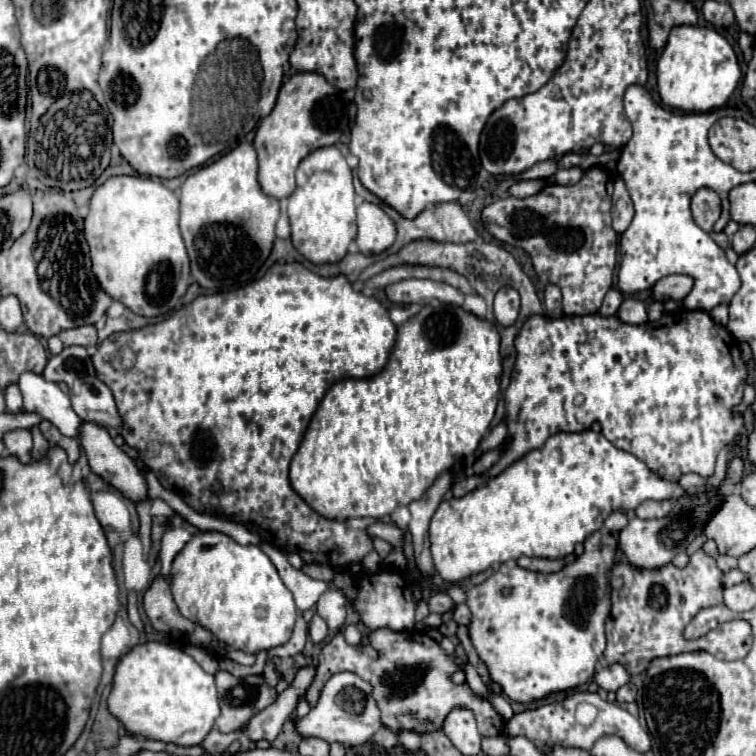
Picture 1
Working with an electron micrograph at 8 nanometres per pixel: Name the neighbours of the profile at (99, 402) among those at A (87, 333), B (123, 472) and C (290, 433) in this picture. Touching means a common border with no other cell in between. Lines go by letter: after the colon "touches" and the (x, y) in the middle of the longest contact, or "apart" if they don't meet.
A: touches (77, 345)
B: touches (95, 423)
C: touches (107, 386)

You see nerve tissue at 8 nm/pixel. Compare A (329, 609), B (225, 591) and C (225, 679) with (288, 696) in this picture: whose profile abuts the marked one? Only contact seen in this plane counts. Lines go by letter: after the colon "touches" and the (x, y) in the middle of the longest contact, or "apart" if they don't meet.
A: apart
B: apart
C: touches (260, 711)

